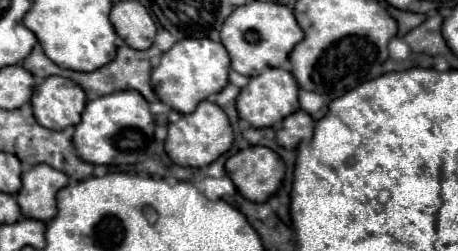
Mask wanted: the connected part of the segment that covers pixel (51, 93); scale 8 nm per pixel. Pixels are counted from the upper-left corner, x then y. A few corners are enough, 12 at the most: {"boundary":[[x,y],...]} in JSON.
{"boundary":[[50,76],[30,102],[40,126],[76,126],[86,94],[68,78]]}

